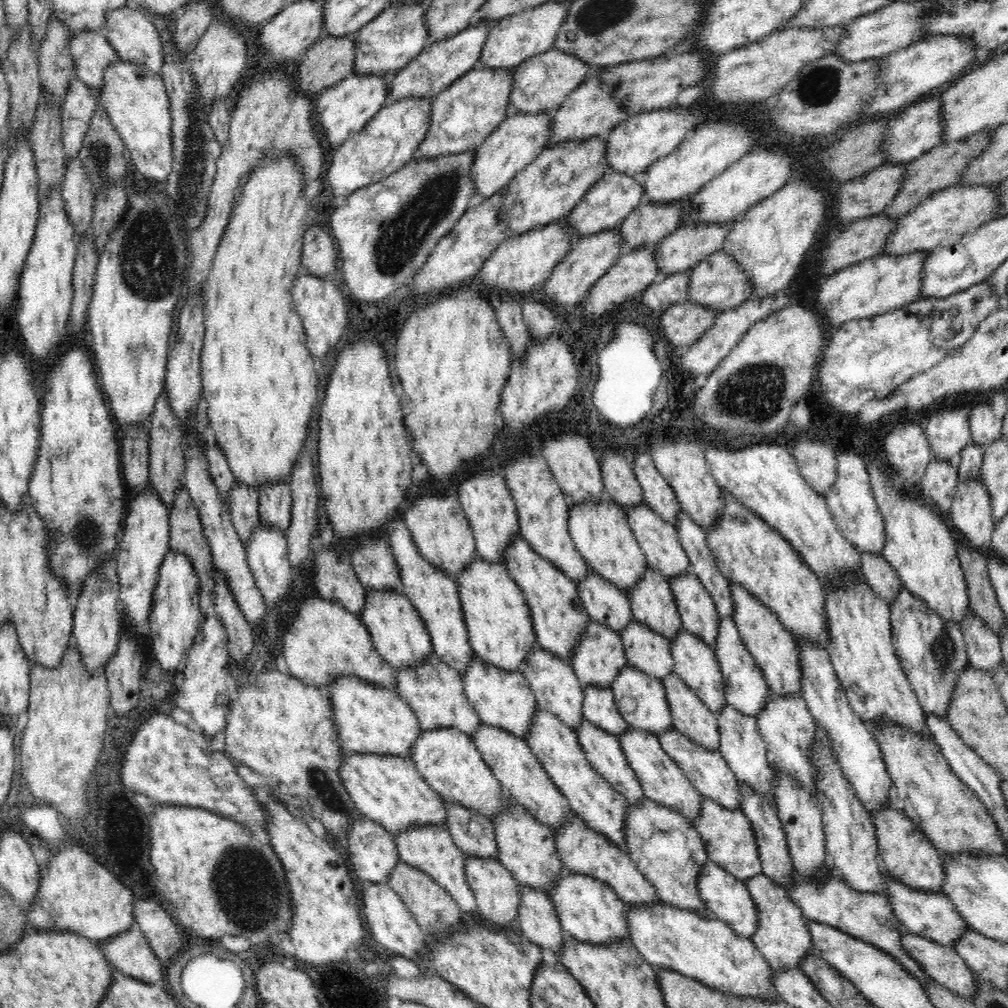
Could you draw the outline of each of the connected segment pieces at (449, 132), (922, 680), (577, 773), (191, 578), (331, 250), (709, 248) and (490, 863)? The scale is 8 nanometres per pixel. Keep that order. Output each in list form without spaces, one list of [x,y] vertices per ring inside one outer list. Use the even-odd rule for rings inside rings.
[[[480,62],[464,76],[437,94],[432,99],[431,123],[422,143],[418,145],[414,158],[438,158],[444,154],[462,154],[466,150],[476,150],[496,126],[509,114],[509,96],[513,83],[512,70],[492,69],[482,66]],[[462,104],[474,106],[474,116],[470,114],[470,124],[462,128]]]
[[[904,584],[900,594],[896,594],[896,600],[890,604],[890,620],[894,650],[920,705],[925,712],[946,719],[956,680],[969,664],[963,632],[957,623],[944,620],[919,597],[910,593]]]
[[[536,708],[532,718],[532,730],[528,730],[524,740],[540,764],[546,769],[549,778],[569,801],[569,806],[588,828],[604,834],[620,849],[627,850],[627,839],[624,834],[624,823],[629,814],[627,798],[613,790],[613,787],[592,768],[586,758],[584,749],[576,736],[576,731],[568,728],[552,711]]]
[[[168,550],[160,566],[156,589],[152,593],[152,606],[148,618],[150,644],[155,658],[166,672],[183,670],[186,656],[199,632],[198,623],[203,614],[200,610],[198,587],[199,578],[188,557],[176,550]]]
[[[312,226],[303,234],[301,271],[308,275],[328,278],[336,270],[338,250],[329,230]]]
[[[730,222],[678,227],[654,249],[660,276],[685,272],[708,255],[722,251],[730,228]]]
[[[466,857],[464,872],[468,877],[468,884],[476,897],[482,918],[495,928],[508,928],[517,925],[520,909],[520,883],[512,873],[497,858]]]

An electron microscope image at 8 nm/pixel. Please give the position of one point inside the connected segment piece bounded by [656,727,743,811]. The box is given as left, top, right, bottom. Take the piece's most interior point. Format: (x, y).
(708, 771)

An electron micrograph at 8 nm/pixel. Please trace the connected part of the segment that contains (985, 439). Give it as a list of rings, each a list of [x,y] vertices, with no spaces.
[[[980,403],[980,406],[975,406],[969,415],[972,442],[976,445],[984,448],[1002,437],[1003,419],[996,417],[991,403]]]

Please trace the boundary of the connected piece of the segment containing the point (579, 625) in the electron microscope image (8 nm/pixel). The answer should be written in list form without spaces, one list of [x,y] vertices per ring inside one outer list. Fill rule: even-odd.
[[[521,536],[512,538],[512,544],[506,548],[502,557],[508,574],[522,589],[522,594],[528,603],[537,644],[569,662],[572,660],[578,638],[584,634],[588,620],[591,620],[580,601],[577,583],[558,570],[549,560],[542,558]]]

